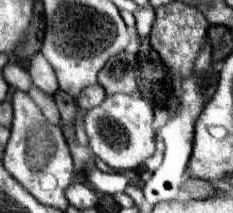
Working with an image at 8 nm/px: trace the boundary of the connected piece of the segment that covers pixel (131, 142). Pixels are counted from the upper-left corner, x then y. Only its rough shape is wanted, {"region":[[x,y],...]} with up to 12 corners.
{"region":[[112,94],[84,114],[92,152],[112,170],[154,152],[154,112]]}

